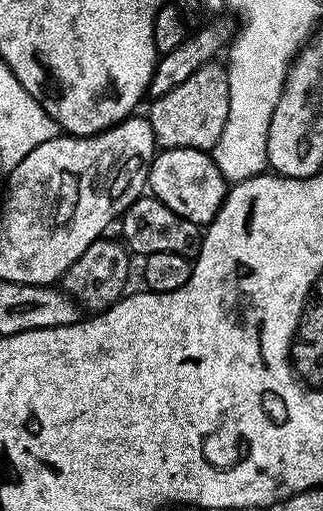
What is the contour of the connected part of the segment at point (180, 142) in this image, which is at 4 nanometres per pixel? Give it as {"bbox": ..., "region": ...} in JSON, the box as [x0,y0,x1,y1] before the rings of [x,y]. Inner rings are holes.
{"bbox":[149,64,229,151],"region":[[[217,64],[202,65],[185,82],[150,102],[149,120],[156,146],[204,151],[215,148],[217,139],[221,139],[221,130],[225,128],[225,119],[229,119],[229,75],[226,64]]]}

